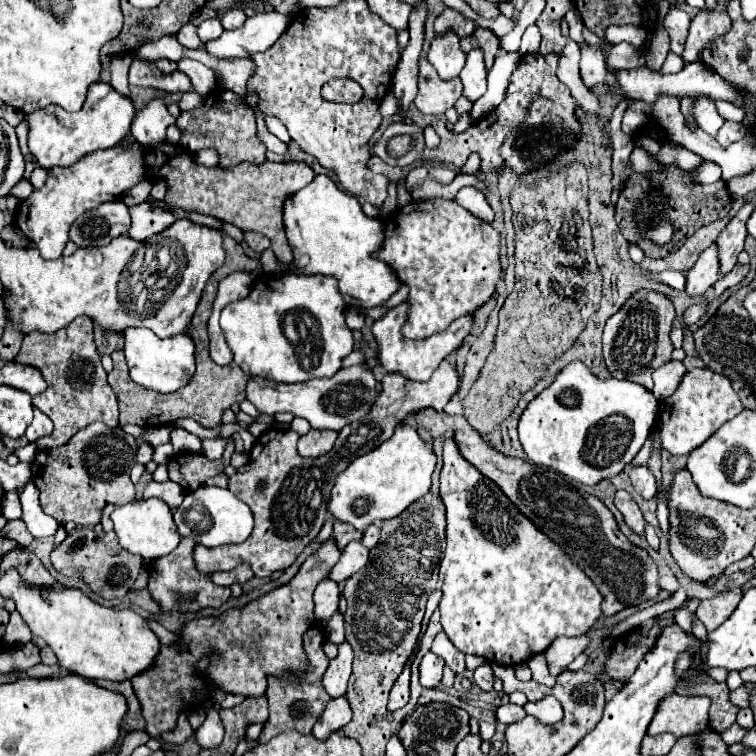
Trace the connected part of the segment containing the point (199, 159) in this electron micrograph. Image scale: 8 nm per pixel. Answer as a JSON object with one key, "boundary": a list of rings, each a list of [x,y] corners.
{"boundary":[[[205,148],[197,154],[191,154],[193,160],[197,164],[203,164],[203,166],[209,166],[209,168],[215,168],[219,164],[219,152],[215,152],[215,148]]]}

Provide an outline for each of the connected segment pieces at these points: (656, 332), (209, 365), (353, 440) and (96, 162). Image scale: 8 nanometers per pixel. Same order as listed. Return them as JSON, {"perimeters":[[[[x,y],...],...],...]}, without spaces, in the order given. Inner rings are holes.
{"perimeters":[[[[647,288],[633,292],[633,296],[607,320],[603,330],[603,356],[611,376],[619,380],[639,382],[651,390],[653,370],[671,360],[673,344],[669,334],[673,330],[673,320],[675,308],[665,294]]],[[[223,236],[223,248],[227,252],[225,264],[209,278],[201,302],[197,306],[197,312],[189,324],[189,336],[195,342],[195,358],[197,358],[197,370],[193,374],[193,378],[189,380],[189,384],[185,388],[179,388],[173,394],[159,394],[153,390],[145,390],[139,384],[133,384],[133,380],[129,378],[129,370],[127,370],[127,362],[123,356],[123,350],[115,350],[111,354],[113,358],[113,370],[109,372],[109,386],[113,388],[117,400],[119,400],[119,424],[127,426],[127,424],[137,424],[137,426],[161,426],[161,424],[171,424],[179,418],[193,418],[199,420],[203,426],[217,426],[221,424],[221,416],[227,408],[231,408],[233,404],[239,404],[245,400],[245,382],[249,380],[243,372],[239,372],[237,364],[229,364],[229,366],[219,366],[211,360],[209,356],[209,338],[207,338],[207,320],[211,316],[213,310],[213,300],[217,296],[217,284],[231,272],[235,270],[257,270],[263,268],[263,264],[259,260],[249,258],[241,244],[237,240],[233,240],[231,236]]],[[[447,360],[427,382],[405,380],[405,376],[397,376],[395,372],[385,374],[385,378],[381,380],[381,396],[373,404],[371,412],[361,422],[357,422],[357,428],[351,428],[349,436],[347,432],[339,432],[333,450],[319,458],[303,458],[297,452],[299,436],[293,430],[281,432],[271,428],[263,432],[249,452],[251,468],[229,478],[229,490],[251,508],[255,528],[243,544],[227,544],[219,548],[205,548],[197,544],[193,550],[195,568],[203,574],[209,574],[217,570],[233,570],[235,566],[245,562],[259,578],[289,568],[303,552],[303,548],[319,534],[325,516],[329,514],[327,504],[337,474],[345,470],[355,458],[371,452],[373,448],[389,440],[393,436],[393,430],[409,414],[421,408],[435,408],[441,412],[457,390],[459,374],[455,370],[455,364]]],[[[129,142],[127,146],[117,144],[109,150],[97,150],[73,166],[67,168],[51,168],[49,178],[43,188],[35,190],[27,200],[21,202],[15,214],[15,226],[23,230],[23,234],[37,244],[43,258],[53,260],[59,258],[69,242],[71,224],[87,210],[97,208],[103,202],[115,200],[139,182],[151,180],[147,164],[143,162],[145,146],[139,142]]]]}

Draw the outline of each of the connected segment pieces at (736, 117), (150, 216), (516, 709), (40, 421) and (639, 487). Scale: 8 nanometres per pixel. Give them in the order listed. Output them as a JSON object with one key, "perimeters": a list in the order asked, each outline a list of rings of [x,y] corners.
{"perimeters":[[[[721,102],[721,104],[717,104],[717,112],[719,112],[719,116],[721,116],[723,120],[733,120],[733,122],[741,122],[743,116],[745,116],[745,112],[739,110],[739,108],[737,108],[735,104],[731,104],[731,102]]],[[[149,202],[131,206],[129,210],[131,210],[131,220],[133,220],[129,228],[129,236],[139,242],[143,242],[149,236],[155,236],[157,232],[163,232],[165,228],[169,228],[169,224],[177,220],[171,212],[157,208]]],[[[511,702],[505,704],[505,706],[499,706],[495,710],[495,714],[497,714],[497,720],[501,724],[505,724],[505,726],[509,726],[509,724],[513,724],[513,722],[517,722],[517,720],[521,720],[521,718],[527,716],[525,710],[523,710],[523,706],[517,706],[517,704],[511,704]]],[[[35,408],[35,410],[33,410],[33,422],[31,422],[31,426],[27,428],[27,432],[25,432],[27,440],[29,440],[29,442],[35,442],[39,436],[51,434],[51,430],[53,430],[53,422],[49,420],[49,416],[45,416],[39,408]]],[[[635,466],[629,470],[629,478],[633,482],[633,488],[643,496],[643,498],[653,498],[657,492],[657,480],[651,472],[649,466]]]]}

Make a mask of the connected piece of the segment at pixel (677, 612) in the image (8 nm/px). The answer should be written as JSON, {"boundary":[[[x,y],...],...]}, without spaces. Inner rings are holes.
{"boundary":[[[675,608],[675,610],[673,610],[673,618],[675,618],[675,622],[677,622],[681,628],[691,628],[693,614],[691,614],[687,608]]]}

